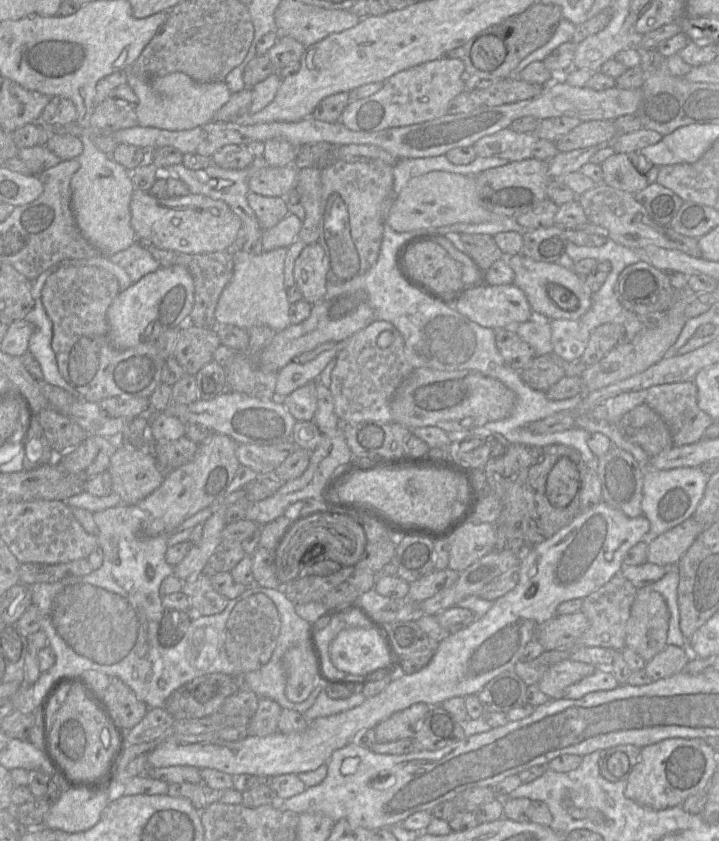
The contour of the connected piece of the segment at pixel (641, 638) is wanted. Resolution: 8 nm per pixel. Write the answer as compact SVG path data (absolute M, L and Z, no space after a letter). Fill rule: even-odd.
M648 586L637 590L626 626L626 647L646 662L665 649L670 613L665 598Z

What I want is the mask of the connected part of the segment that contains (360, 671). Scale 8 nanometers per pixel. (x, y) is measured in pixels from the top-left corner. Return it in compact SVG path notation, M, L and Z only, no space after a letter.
M373 629L342 630L329 645L329 655L340 671L362 679L378 669L394 666L396 658Z

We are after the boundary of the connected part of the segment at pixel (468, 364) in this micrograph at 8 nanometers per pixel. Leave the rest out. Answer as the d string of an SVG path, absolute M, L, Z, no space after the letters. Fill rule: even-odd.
M503 217L496 222L479 224L456 223L433 229L419 229L408 232L396 232L387 222L384 222L383 237L376 263L363 275L343 283L334 284L327 281L324 298L333 298L346 292L364 290L368 294L369 303L374 312L374 320L384 320L393 324L404 339L405 356L413 368L432 368L444 371L474 370L485 376L501 381L516 394L516 402L510 416L505 419L486 423L485 430L499 433L510 443L521 443L530 446L546 446L562 444L578 450L588 467L597 471L598 458L588 447L588 434L598 432L611 440L612 444L630 454L642 466L649 466L650 456L638 445L628 442L620 434L616 424L607 420L596 420L591 415L581 415L575 420L574 427L554 433L535 434L526 428L534 421L542 420L557 412L571 410L582 400L584 394L579 394L564 400L551 400L546 392L529 387L521 378L520 371L506 365L496 346L496 331L471 321L460 314L454 307L447 307L434 301L415 289L402 275L398 263L398 255L403 245L416 235L435 233L474 233L488 234L492 237L500 232L515 231L523 234L525 231L515 218Z

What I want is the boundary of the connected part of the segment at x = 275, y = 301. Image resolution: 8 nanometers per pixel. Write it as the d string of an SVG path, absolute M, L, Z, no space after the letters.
M277 248L259 254L239 250L234 252L233 276L222 291L216 310L217 325L232 324L248 330L253 326L266 325L276 332L287 328L291 322L291 303L284 281L284 262L288 248Z

